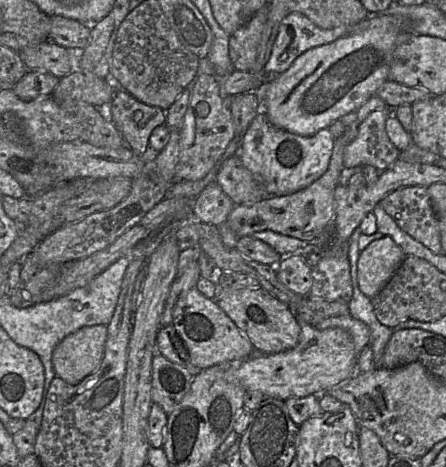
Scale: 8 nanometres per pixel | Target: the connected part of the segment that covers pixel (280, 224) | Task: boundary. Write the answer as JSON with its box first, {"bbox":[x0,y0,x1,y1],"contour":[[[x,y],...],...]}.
{"bbox":[226,95,386,243],"contour":[[[373,95],[357,111],[357,119],[347,126],[346,132],[334,140],[332,155],[326,172],[314,183],[291,195],[268,196],[252,206],[235,206],[226,221],[228,227],[238,237],[250,237],[261,231],[272,231],[281,235],[296,238],[310,243],[318,236],[324,227],[335,217],[334,191],[339,185],[339,176],[344,169],[343,152],[345,147],[355,138],[357,126],[374,110],[385,109],[386,103]]]}

